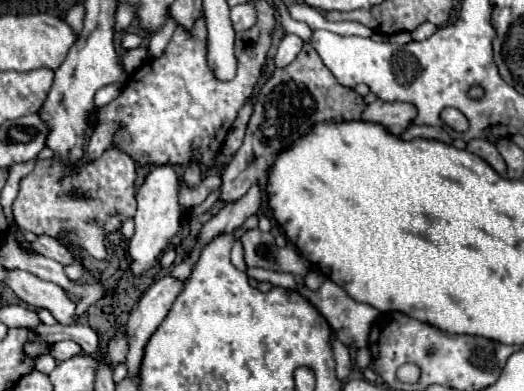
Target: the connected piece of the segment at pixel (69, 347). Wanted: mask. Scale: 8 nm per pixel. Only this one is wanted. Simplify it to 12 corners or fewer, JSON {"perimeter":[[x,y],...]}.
{"perimeter":[[58,342],[50,350],[56,360],[80,354],[76,342]]}

